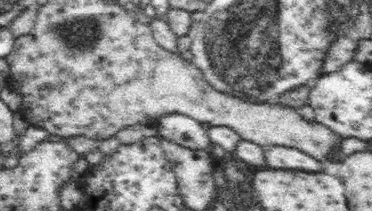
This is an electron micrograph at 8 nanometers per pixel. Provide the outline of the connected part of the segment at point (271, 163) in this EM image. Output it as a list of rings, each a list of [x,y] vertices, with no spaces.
[[[268,147],[262,154],[262,160],[265,168],[304,170],[304,172],[320,172],[322,170],[322,164],[318,164],[318,160],[290,147]]]

